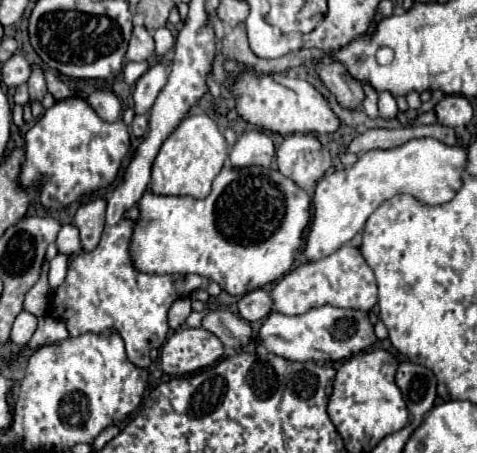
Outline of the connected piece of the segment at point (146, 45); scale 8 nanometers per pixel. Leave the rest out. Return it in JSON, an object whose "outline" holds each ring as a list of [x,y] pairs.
{"outline":[[[143,25],[133,27],[133,37],[129,41],[129,49],[125,53],[125,59],[127,61],[145,61],[153,55],[153,51],[155,51],[153,35]]]}

